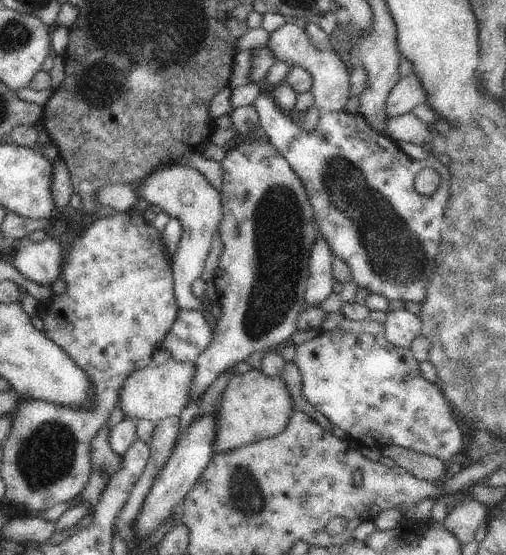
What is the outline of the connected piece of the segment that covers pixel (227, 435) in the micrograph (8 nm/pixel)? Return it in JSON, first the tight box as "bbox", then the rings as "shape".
{"bbox":[214,369,294,455],"shape":[[[258,369],[237,374],[222,393],[217,408],[217,437],[214,441],[214,455],[227,453],[250,443],[280,434],[287,425],[294,407],[288,390],[280,378],[268,379]]]}

